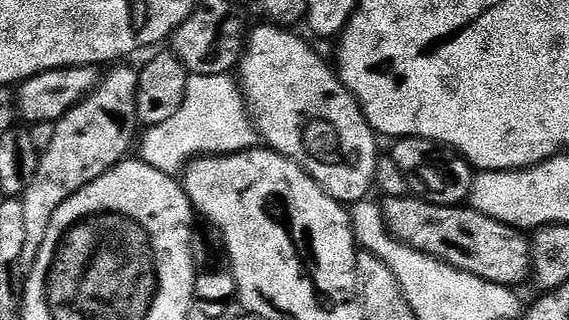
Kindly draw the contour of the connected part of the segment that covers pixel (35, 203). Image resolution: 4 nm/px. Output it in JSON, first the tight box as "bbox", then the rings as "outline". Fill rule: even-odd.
{"bbox":[20,65,140,269],"outline":[[[114,65],[105,72],[98,88],[85,95],[64,117],[54,124],[56,134],[52,145],[38,156],[36,177],[22,194],[24,205],[24,230],[28,234],[24,240],[24,250],[20,256],[20,265],[28,269],[36,261],[40,245],[48,233],[50,218],[71,199],[84,185],[104,177],[115,165],[122,162],[135,150],[136,140],[140,135],[138,110],[136,109],[136,89],[138,88],[138,71],[135,68]]]}

